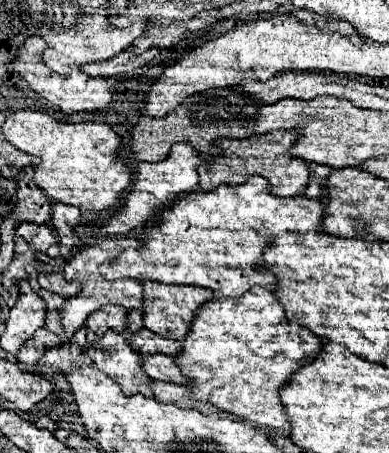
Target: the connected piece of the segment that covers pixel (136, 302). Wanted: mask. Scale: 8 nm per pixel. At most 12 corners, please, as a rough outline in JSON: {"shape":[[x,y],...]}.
{"shape":[[93,275],[61,309],[71,337],[105,305],[143,307],[137,279]]}

